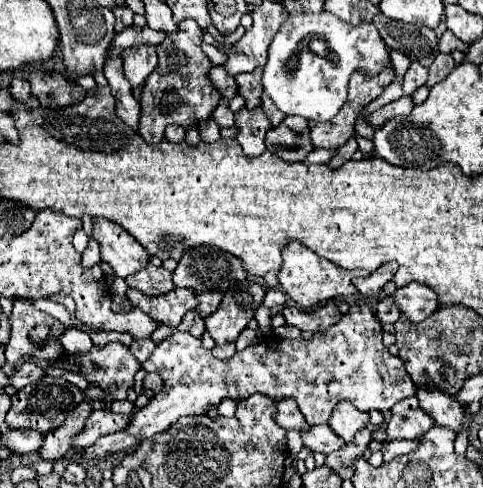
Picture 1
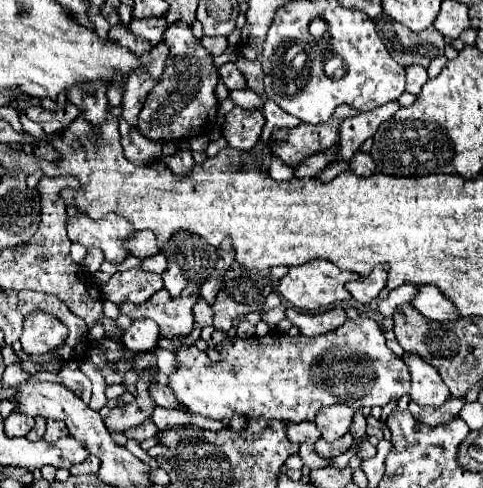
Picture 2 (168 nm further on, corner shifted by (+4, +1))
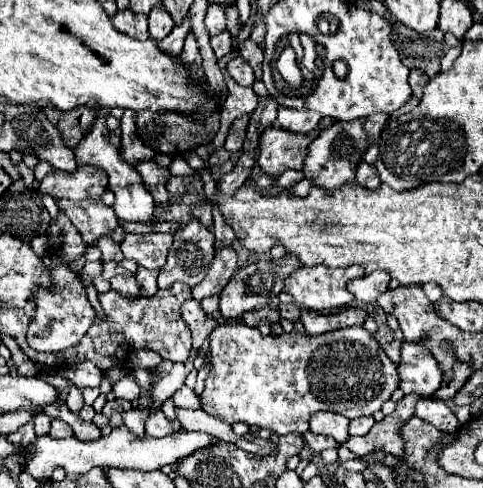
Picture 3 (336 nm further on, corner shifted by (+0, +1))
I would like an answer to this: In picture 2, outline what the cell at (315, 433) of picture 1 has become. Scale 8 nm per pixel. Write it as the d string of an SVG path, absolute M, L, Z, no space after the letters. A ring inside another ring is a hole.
M347 433L343 439L335 441L335 443L327 443L325 439L319 439L319 441L315 443L315 453L317 453L319 457L333 459L333 457L341 455L343 451L347 451L347 449L351 447L351 443L353 443L353 439L351 439L351 435L349 435L349 433Z

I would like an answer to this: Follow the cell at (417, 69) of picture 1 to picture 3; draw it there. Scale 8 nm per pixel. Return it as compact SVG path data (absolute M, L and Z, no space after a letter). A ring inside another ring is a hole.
M417 69L411 71L411 75L409 75L409 85L411 85L413 95L415 95L417 99L423 97L423 87L425 87L427 81L429 81L429 77L427 77L423 71L417 71Z

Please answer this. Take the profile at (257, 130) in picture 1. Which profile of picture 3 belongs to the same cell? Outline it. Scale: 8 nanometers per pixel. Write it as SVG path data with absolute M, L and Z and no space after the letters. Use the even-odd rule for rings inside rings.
M243 115L239 119L233 121L231 129L229 129L229 135L225 139L225 149L227 151L239 151L243 147L243 141L245 141L245 133L247 133L247 123L249 123L249 115Z

